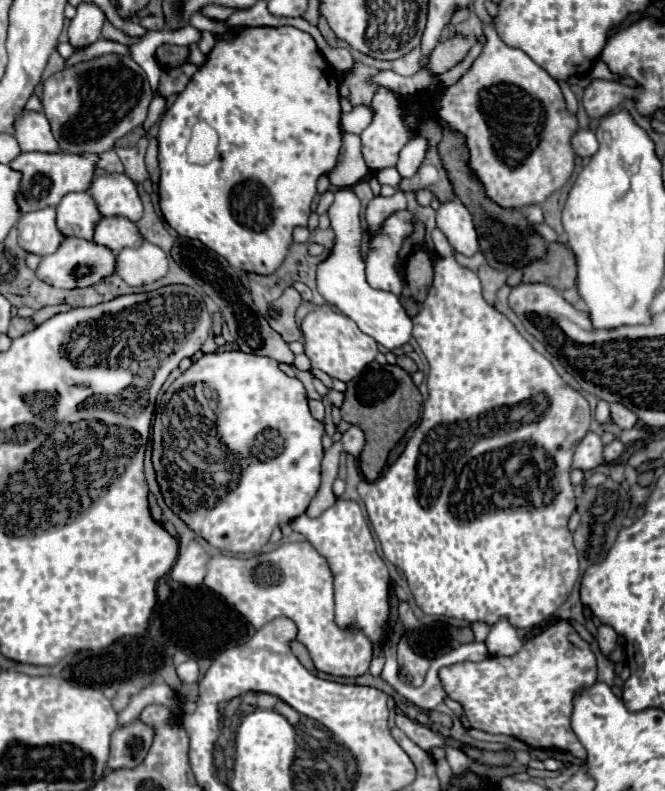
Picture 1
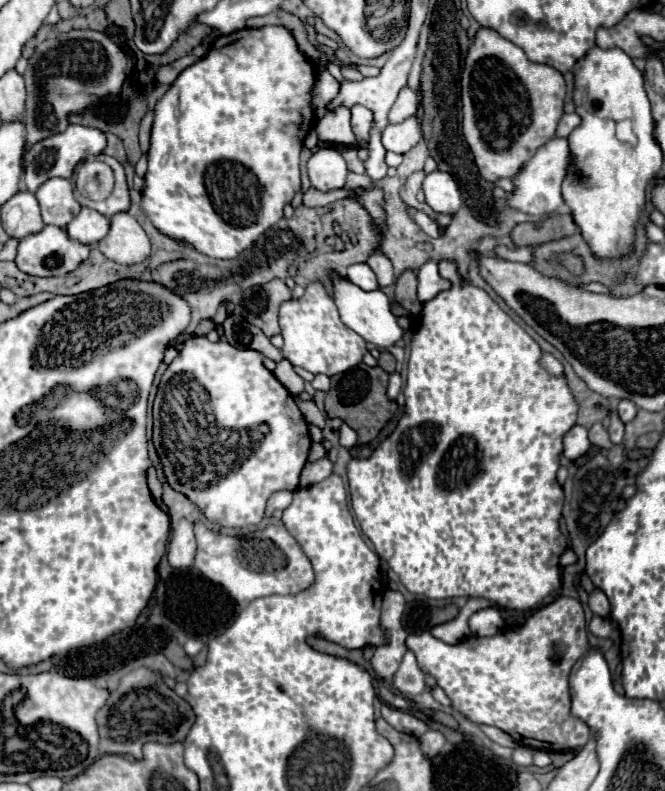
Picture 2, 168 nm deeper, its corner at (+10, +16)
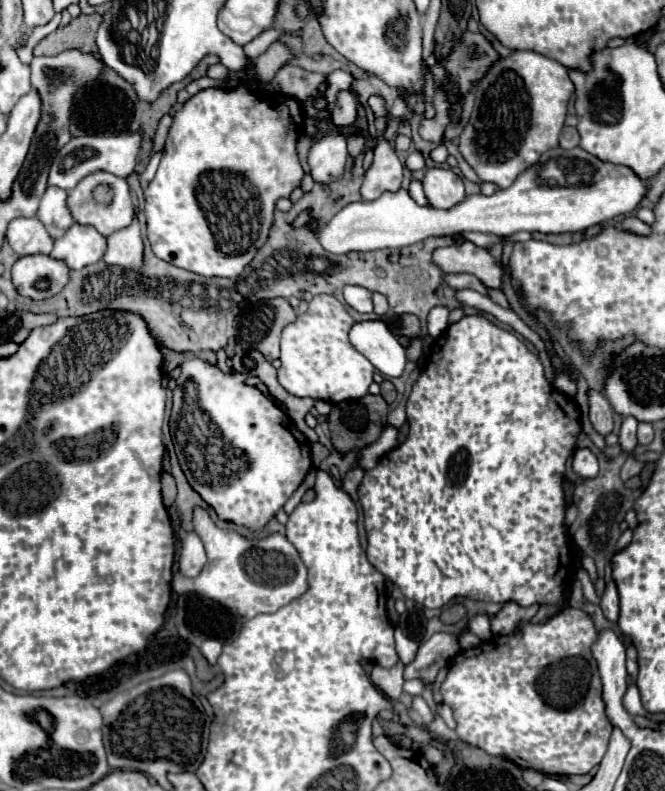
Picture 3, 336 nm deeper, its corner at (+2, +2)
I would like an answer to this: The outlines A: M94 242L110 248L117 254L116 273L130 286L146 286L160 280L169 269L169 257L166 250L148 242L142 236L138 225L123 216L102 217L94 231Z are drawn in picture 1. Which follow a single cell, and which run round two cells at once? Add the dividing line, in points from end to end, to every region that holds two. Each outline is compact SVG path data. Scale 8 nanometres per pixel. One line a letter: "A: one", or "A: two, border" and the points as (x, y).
A: two, border (144, 240), (137, 247), (122, 247), (116, 253)

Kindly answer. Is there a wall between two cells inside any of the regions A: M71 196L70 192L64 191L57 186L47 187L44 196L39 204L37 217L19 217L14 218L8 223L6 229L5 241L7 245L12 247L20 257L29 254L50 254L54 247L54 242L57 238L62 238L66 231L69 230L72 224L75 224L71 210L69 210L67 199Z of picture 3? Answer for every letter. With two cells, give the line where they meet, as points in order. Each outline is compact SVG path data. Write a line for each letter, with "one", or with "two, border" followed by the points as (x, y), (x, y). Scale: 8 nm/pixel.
A: two, border (37, 217), (44, 229), (54, 240)

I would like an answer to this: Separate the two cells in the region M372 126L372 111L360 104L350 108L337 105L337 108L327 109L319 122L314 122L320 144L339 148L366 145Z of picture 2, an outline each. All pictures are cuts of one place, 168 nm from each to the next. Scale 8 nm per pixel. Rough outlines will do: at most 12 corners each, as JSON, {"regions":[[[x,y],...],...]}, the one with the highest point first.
{"regions":[[[351,106],[351,126],[359,145],[366,145],[373,113]],[[351,107],[327,109],[314,122],[320,144],[357,147]]]}

